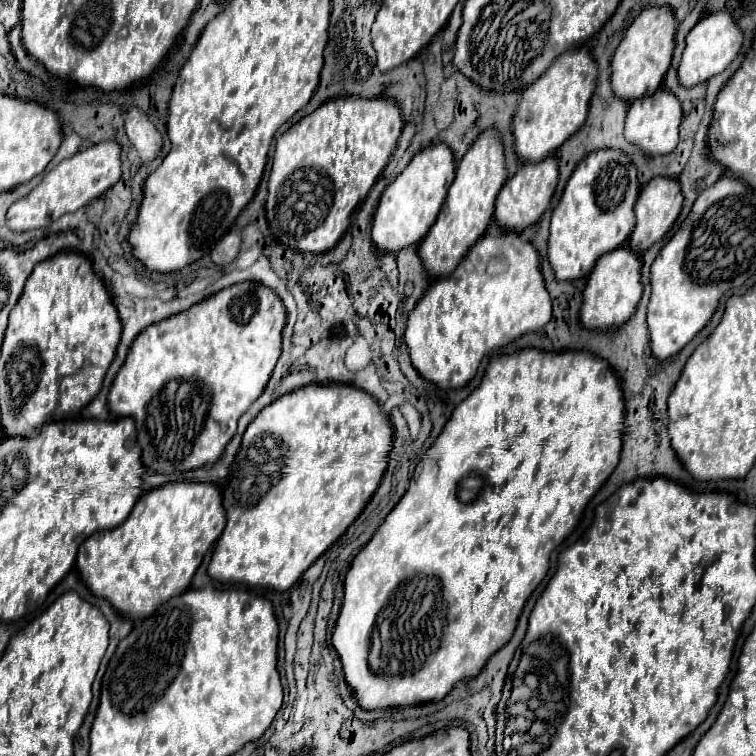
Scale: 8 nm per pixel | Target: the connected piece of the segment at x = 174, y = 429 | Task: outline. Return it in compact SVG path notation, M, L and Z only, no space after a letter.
M245 281L245 283L231 285L227 289L221 289L219 293L215 293L215 295L203 299L201 303L189 307L189 311L183 311L183 313L177 313L169 319L153 323L145 331L141 331L141 335L137 335L137 339L133 341L133 347L129 349L129 355L127 355L125 363L121 365L121 371L117 373L117 379L113 379L107 401L109 401L109 411L111 413L115 413L119 417L133 417L135 419L137 443L141 447L141 461L147 469L151 469L155 473L181 473L181 471L213 465L221 457L221 451L225 451L229 439L237 431L239 417L257 401L257 397L265 389L265 383L271 377L271 371L273 371L273 367L275 367L275 363L281 355L281 331L285 327L285 321L287 321L287 313L285 313L285 307L283 307L281 299L269 287Z

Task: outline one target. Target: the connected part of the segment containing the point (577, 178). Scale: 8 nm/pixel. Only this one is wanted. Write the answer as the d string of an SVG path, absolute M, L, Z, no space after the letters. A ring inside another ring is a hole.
M617 149L589 153L573 171L565 185L563 197L553 211L549 231L549 265L559 281L587 277L595 261L621 247L635 225L633 207L639 197L637 169L633 161Z

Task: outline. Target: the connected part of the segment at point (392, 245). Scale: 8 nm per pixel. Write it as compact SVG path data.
M443 143L431 145L417 153L403 173L385 187L375 217L373 217L373 243L385 253L399 253L409 245L419 245L435 223L439 209L447 197L447 189L455 177L455 159Z

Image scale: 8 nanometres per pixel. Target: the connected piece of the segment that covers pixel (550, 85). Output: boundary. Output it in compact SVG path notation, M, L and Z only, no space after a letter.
M585 49L569 51L555 59L555 63L533 83L529 85L517 111L513 115L513 137L515 137L515 153L523 161L541 161L553 155L571 135L575 135L587 119L589 99L595 91L597 67L591 61Z

